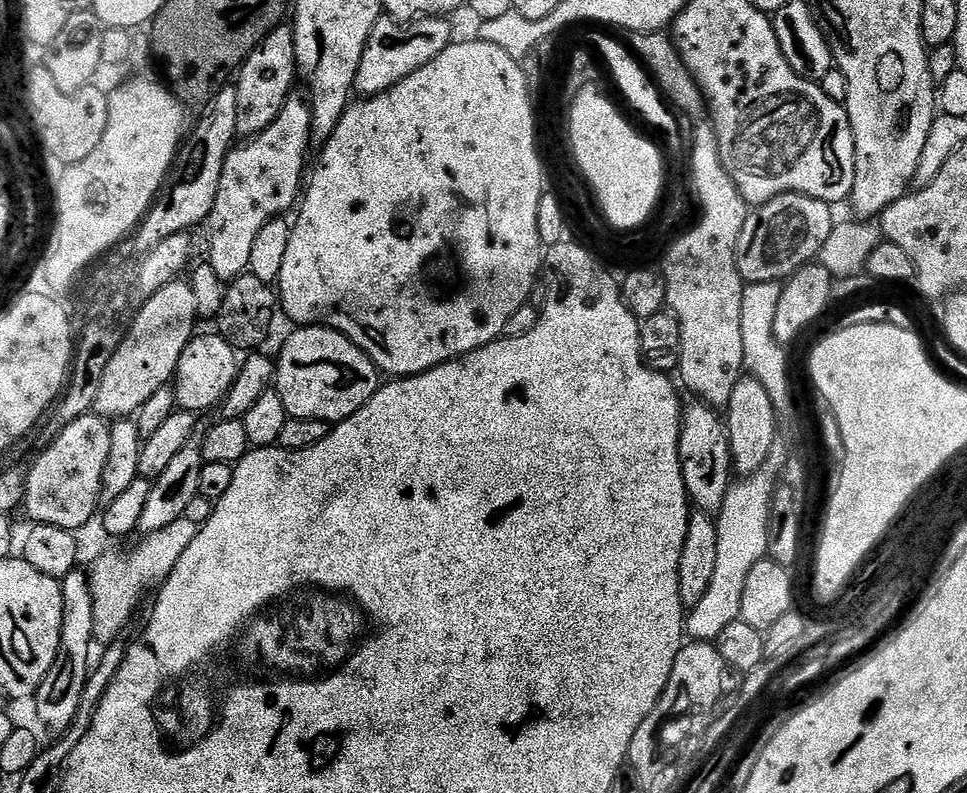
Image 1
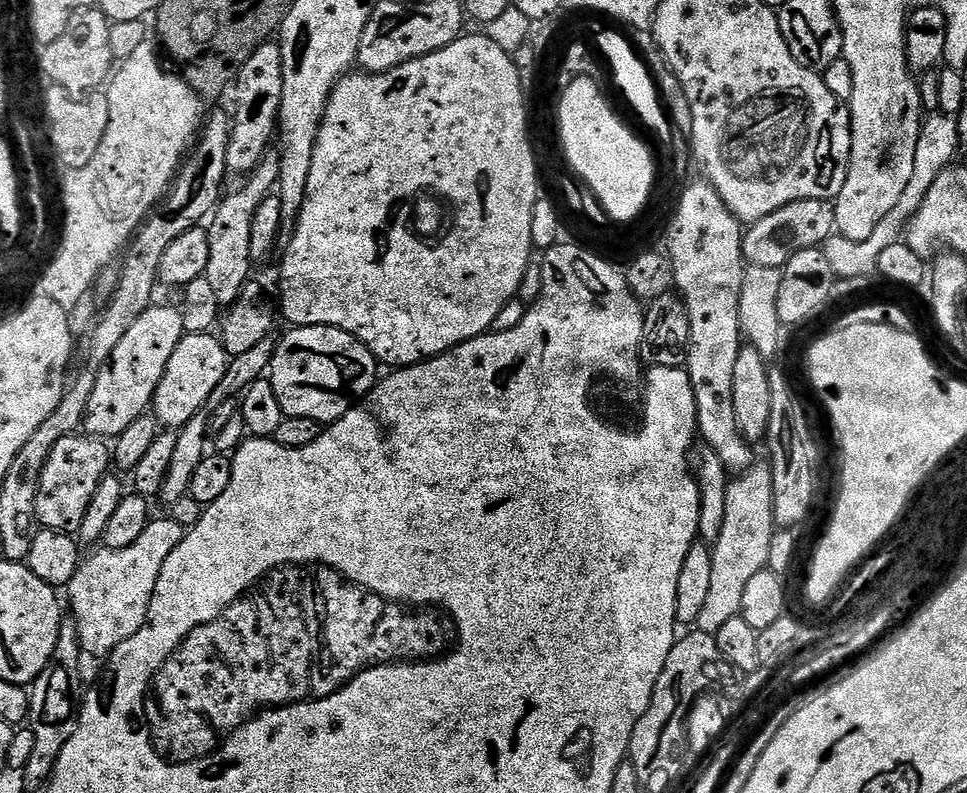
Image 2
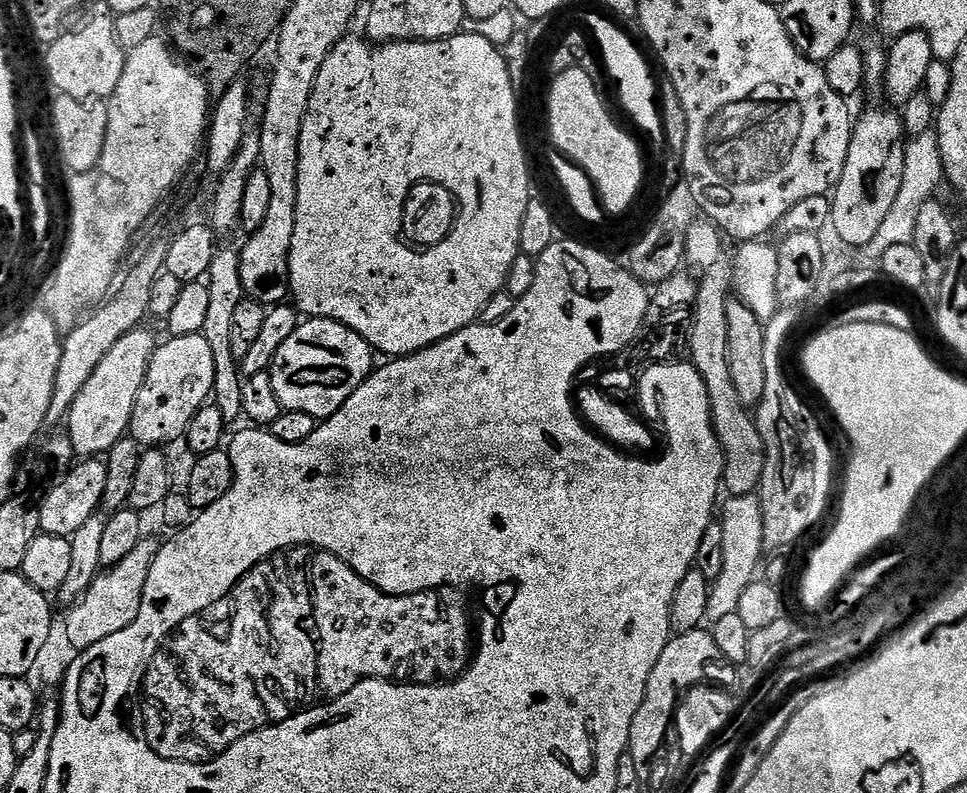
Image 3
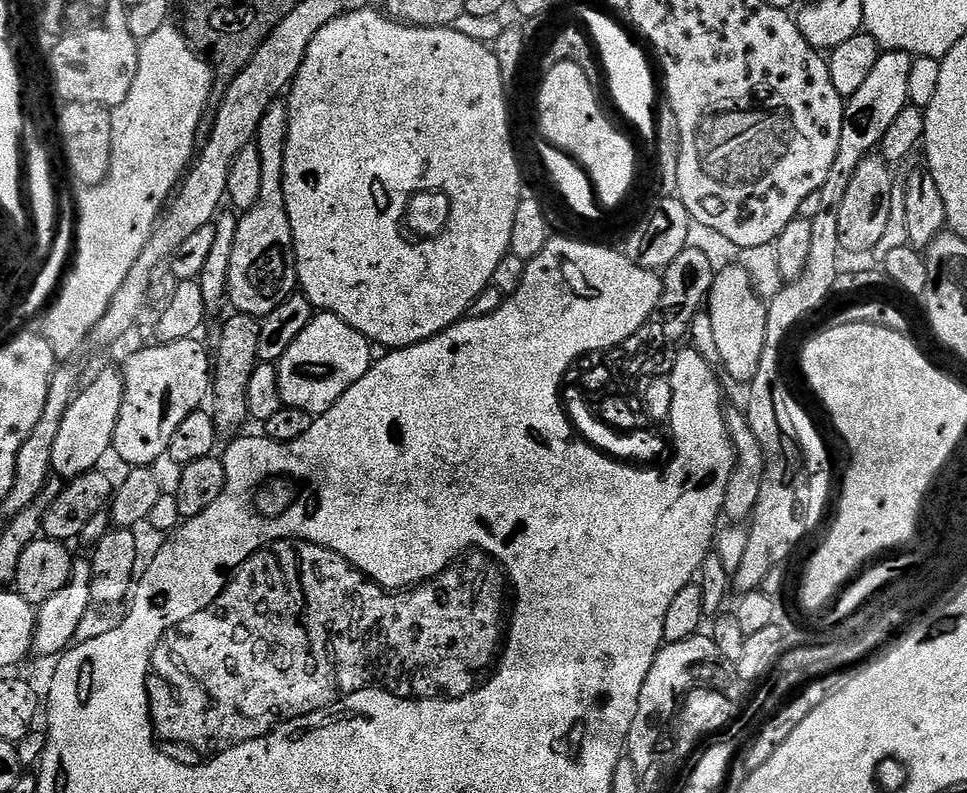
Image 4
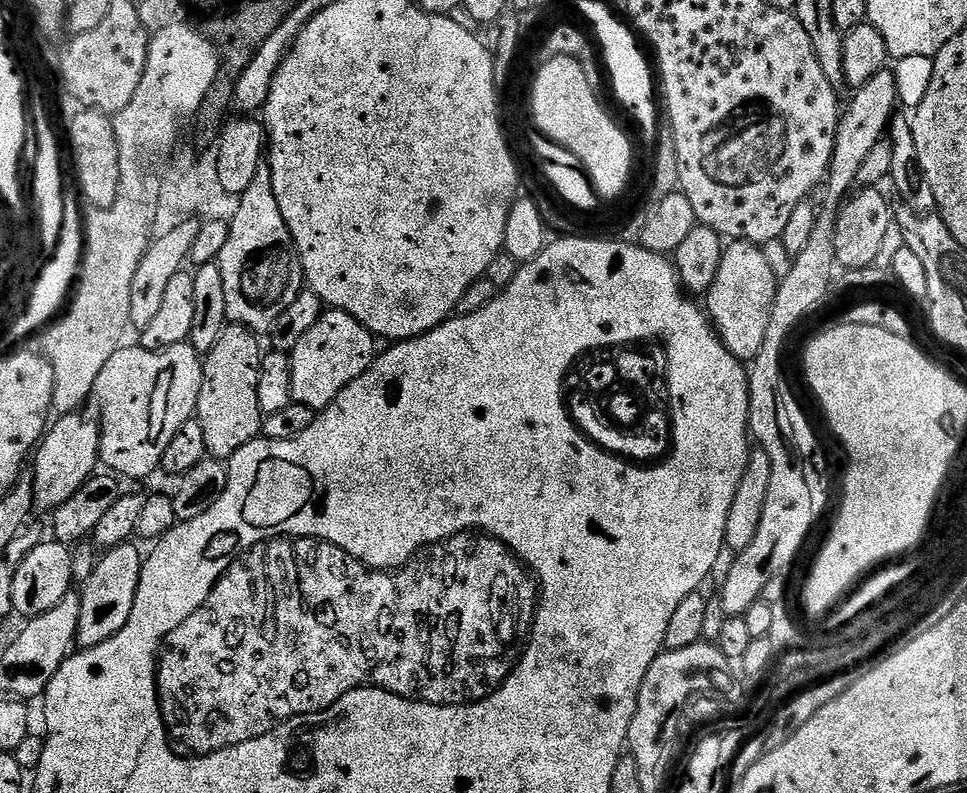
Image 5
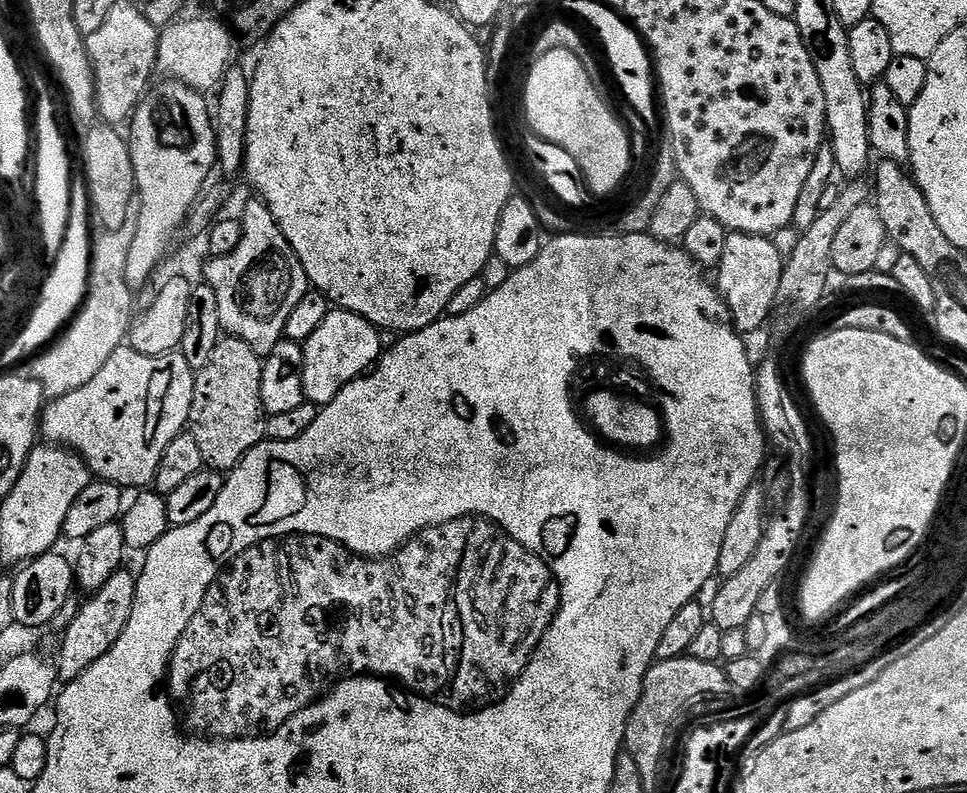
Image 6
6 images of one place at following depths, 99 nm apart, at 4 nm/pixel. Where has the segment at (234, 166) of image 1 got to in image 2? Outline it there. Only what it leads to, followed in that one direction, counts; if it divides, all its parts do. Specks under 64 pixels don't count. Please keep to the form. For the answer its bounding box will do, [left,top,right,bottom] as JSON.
[204,154,280,310]

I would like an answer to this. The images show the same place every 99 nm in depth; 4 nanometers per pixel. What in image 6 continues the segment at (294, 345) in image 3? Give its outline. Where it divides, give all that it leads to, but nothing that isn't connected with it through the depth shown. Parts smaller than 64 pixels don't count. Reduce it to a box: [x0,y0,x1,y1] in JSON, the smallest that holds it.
[302,310,382,406]

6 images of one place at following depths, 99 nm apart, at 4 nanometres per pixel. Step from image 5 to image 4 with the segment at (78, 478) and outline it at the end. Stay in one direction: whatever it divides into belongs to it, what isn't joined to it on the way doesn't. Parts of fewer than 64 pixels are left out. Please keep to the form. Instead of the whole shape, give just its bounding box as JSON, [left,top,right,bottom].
[52,368,124,478]

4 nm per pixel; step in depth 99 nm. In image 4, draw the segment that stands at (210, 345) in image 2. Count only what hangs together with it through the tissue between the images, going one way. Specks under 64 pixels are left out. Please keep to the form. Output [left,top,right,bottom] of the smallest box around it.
[112,338,214,466]

